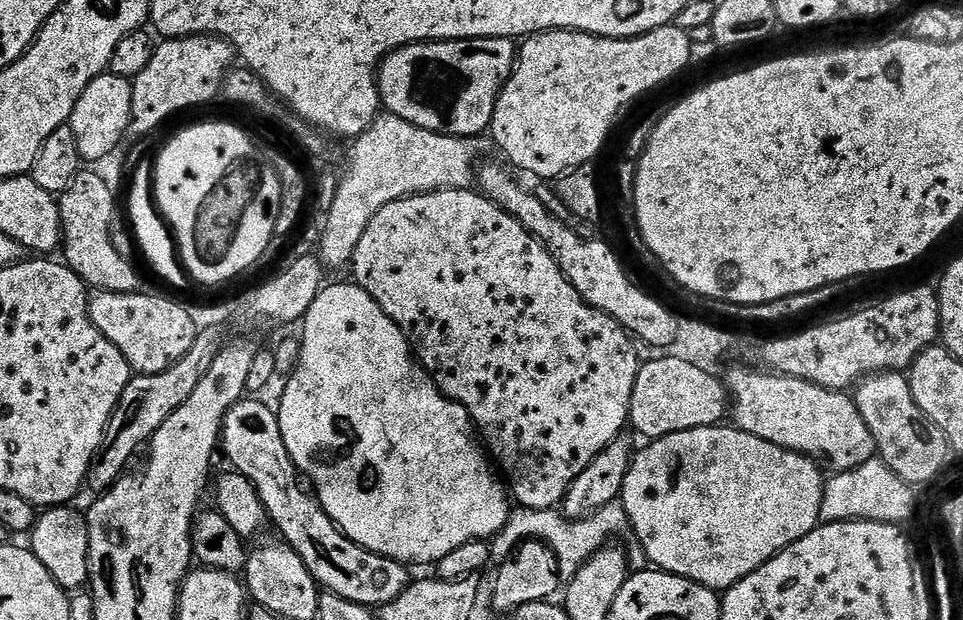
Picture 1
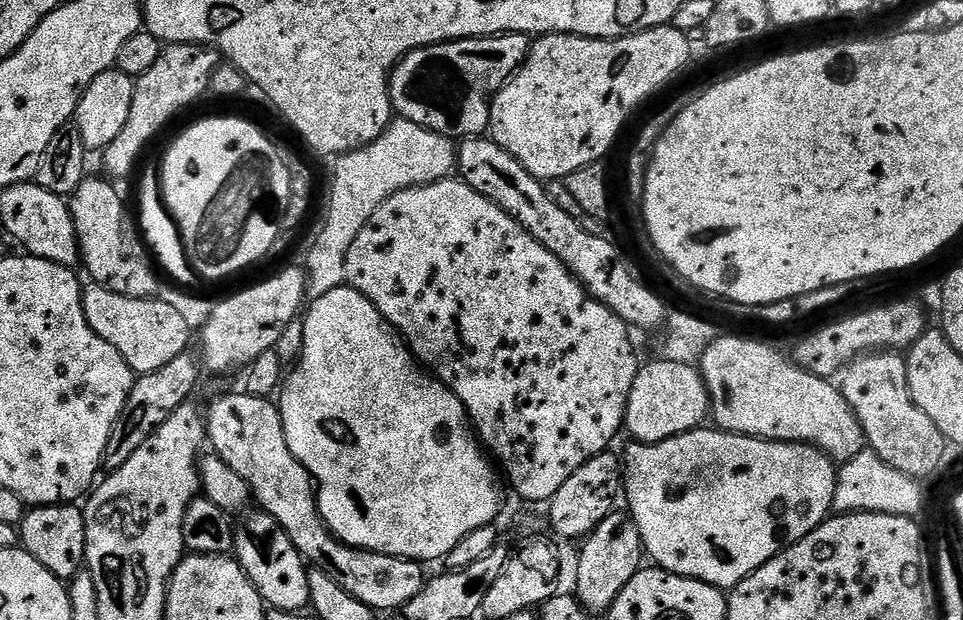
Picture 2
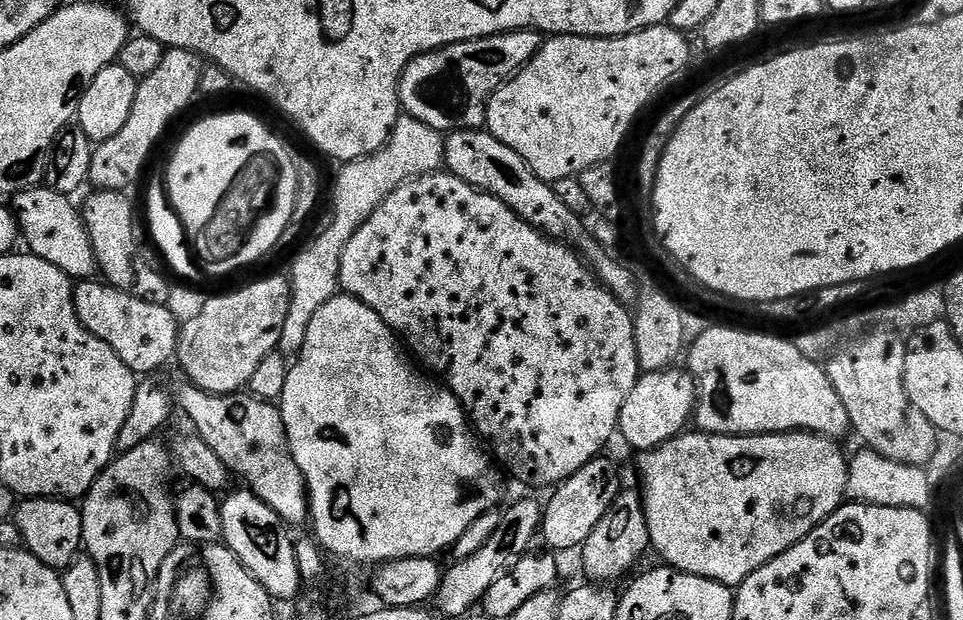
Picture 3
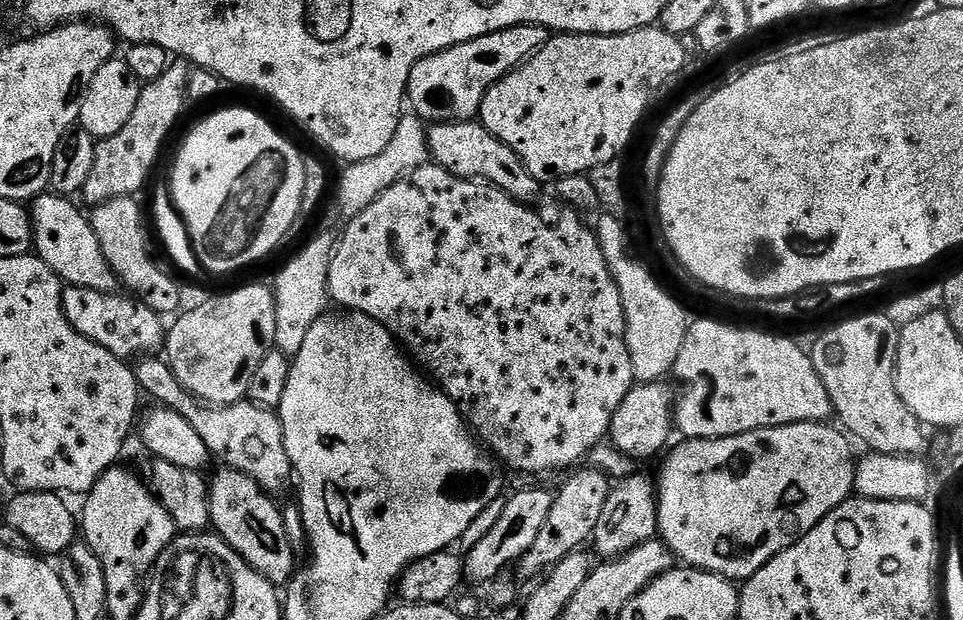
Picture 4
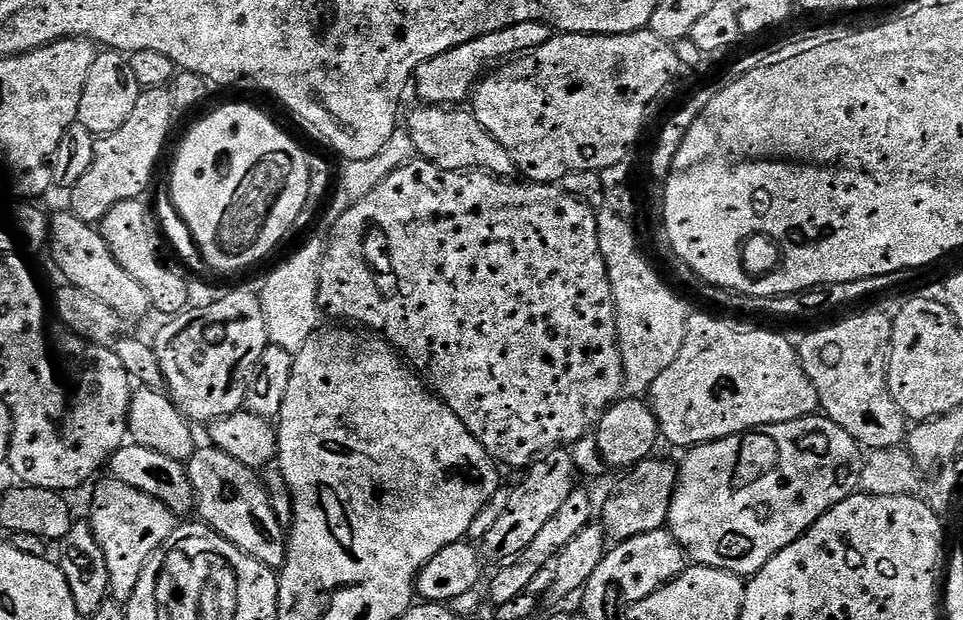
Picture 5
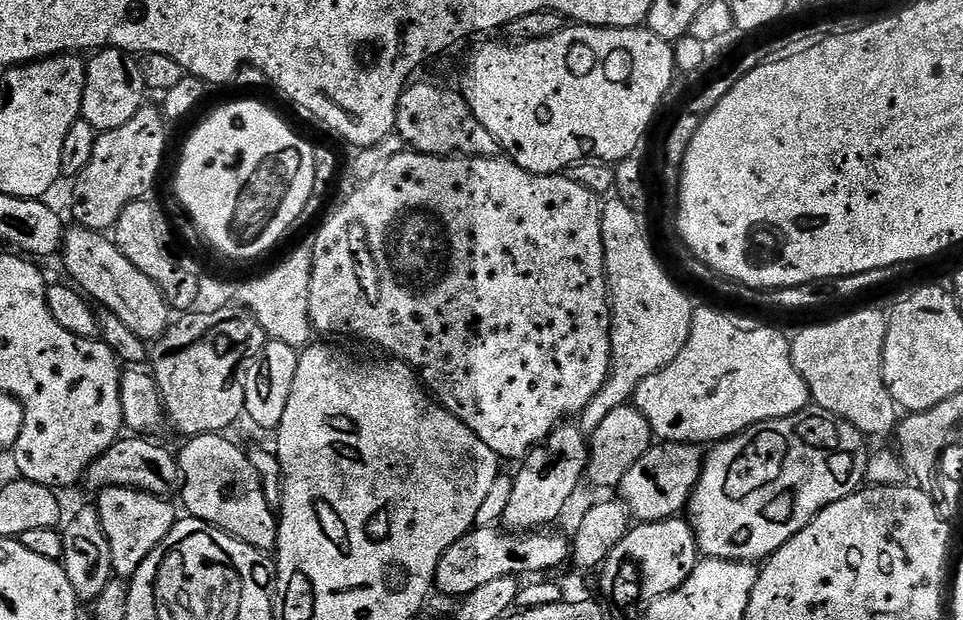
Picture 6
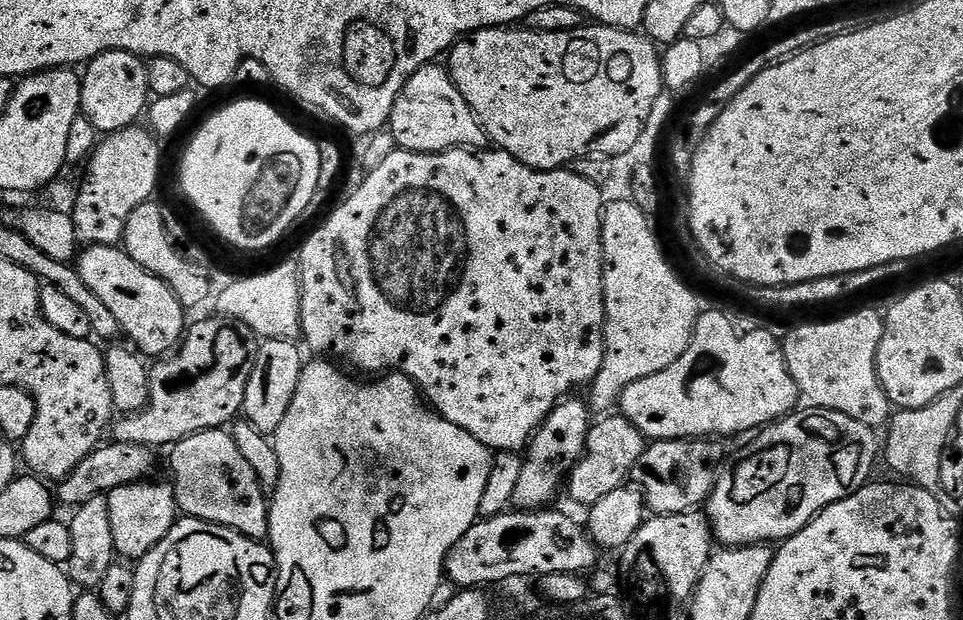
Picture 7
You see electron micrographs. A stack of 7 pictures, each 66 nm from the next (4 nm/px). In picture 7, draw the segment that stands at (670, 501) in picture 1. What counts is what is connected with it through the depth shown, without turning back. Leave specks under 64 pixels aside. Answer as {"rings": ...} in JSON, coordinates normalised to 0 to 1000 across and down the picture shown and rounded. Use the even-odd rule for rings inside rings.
{"rings":[[[843,658],[839,665],[823,663],[821,668],[811,671],[809,677],[802,679],[788,698],[789,703],[785,710],[785,729],[778,732],[774,742],[768,742],[760,756],[749,760],[744,771],[744,782],[738,797],[735,798],[733,808],[733,831],[736,845],[739,847],[739,863],[753,884],[774,884],[780,877],[798,877],[805,874],[813,874],[821,868],[825,861],[832,858],[837,847],[842,842],[847,831],[854,823],[858,823],[862,816],[866,816],[866,810],[874,810],[880,800],[886,800],[893,787],[902,779],[906,753],[910,748],[910,729],[912,735],[912,716],[910,723],[911,698],[907,692],[900,690],[895,681],[889,681],[887,674],[881,674],[879,668],[870,668],[866,661],[858,661],[857,658]]]}

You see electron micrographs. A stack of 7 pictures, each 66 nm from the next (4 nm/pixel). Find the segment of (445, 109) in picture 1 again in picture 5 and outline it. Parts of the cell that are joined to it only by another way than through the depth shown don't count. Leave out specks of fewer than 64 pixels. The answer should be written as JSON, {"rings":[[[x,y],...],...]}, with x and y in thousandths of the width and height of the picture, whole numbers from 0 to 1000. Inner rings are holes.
{"rings":[[[563,32],[538,35],[534,42],[525,42],[520,52],[497,58],[480,74],[471,74],[434,106],[430,124],[430,148],[442,168],[456,168],[458,171],[478,171],[489,156],[493,140],[507,121],[508,116],[519,108],[520,103],[547,87],[553,77],[571,68],[575,56],[572,39]]]}

